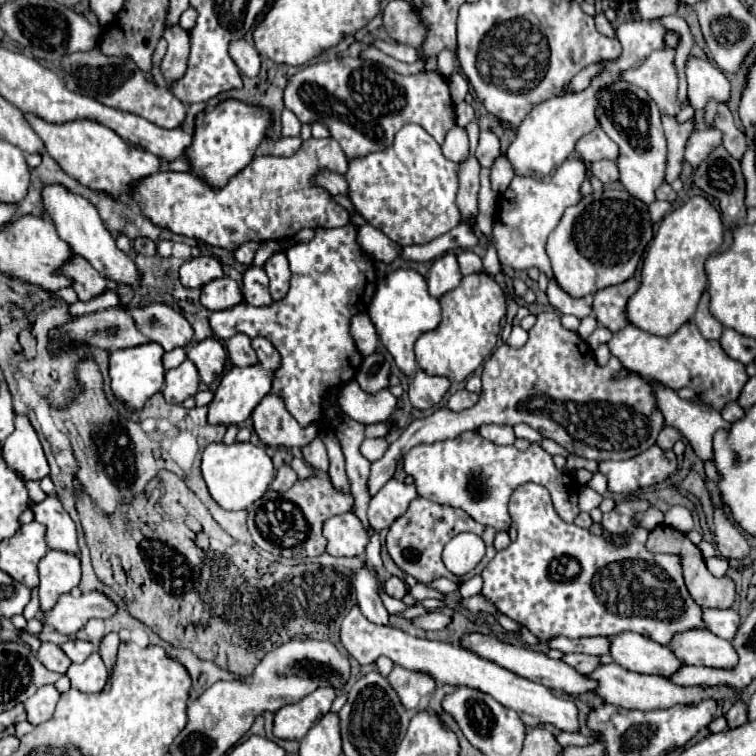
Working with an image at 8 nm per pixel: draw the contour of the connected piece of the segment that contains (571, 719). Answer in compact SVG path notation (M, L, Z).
M355 605L349 615L341 623L341 643L353 655L361 665L375 663L379 655L389 657L393 663L411 669L411 671L423 671L435 677L437 683L443 685L467 685L473 689L479 689L491 697L495 697L501 705L517 711L517 715L523 719L525 725L537 727L551 723L553 727L567 731L567 733L577 733L579 731L579 711L573 701L561 699L555 693L551 693L545 685L529 681L519 677L517 673L511 673L503 667L499 667L493 661L487 661L473 651L467 651L463 647L453 647L449 643L441 641L429 641L429 639L417 639L411 637L399 629L393 629L389 625L375 625L371 623Z

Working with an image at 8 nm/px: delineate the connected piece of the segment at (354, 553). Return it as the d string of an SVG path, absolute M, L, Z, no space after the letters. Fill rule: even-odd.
M353 511L333 515L323 523L323 537L327 539L327 553L333 557L359 557L365 553L367 531Z

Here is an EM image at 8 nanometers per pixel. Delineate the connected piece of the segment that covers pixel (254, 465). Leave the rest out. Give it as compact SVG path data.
M239 441L233 445L225 445L225 443L207 445L203 451L201 471L211 497L219 503L219 507L231 511L247 509L249 505L253 505L259 497L265 495L265 491L269 489L275 477L271 457L265 453L265 449L253 443L239 443Z

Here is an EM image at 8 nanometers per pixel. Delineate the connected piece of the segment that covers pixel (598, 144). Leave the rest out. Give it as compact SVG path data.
M597 127L579 139L575 153L589 165L601 159L615 161L619 157L619 147L607 137L607 133L601 127Z

